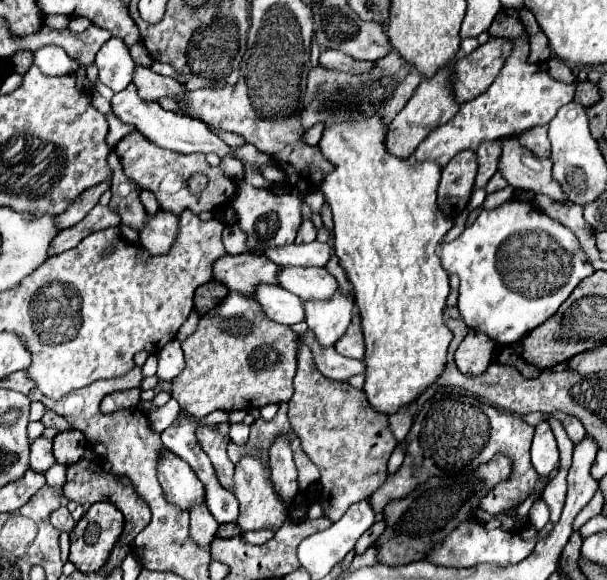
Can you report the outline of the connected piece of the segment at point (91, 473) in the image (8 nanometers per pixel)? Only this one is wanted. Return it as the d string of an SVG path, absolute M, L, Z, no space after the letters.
M78 461L78 463L68 467L68 479L66 479L66 485L64 485L64 495L70 501L76 501L80 505L110 501L112 505L116 505L126 515L126 519L130 519L130 517L134 519L134 537L150 523L150 507L146 507L146 501L142 497L138 497L138 493L130 485L130 481L126 481L126 477L124 477L124 481L114 477L112 473L104 471L94 461Z

